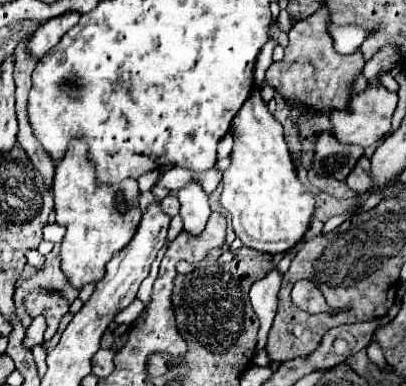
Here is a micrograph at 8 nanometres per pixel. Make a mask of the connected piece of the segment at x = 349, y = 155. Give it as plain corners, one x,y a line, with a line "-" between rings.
319,132
315,136
313,170
317,172
317,176
345,180
361,156
363,156
361,146
335,142
335,138
331,138
329,132

